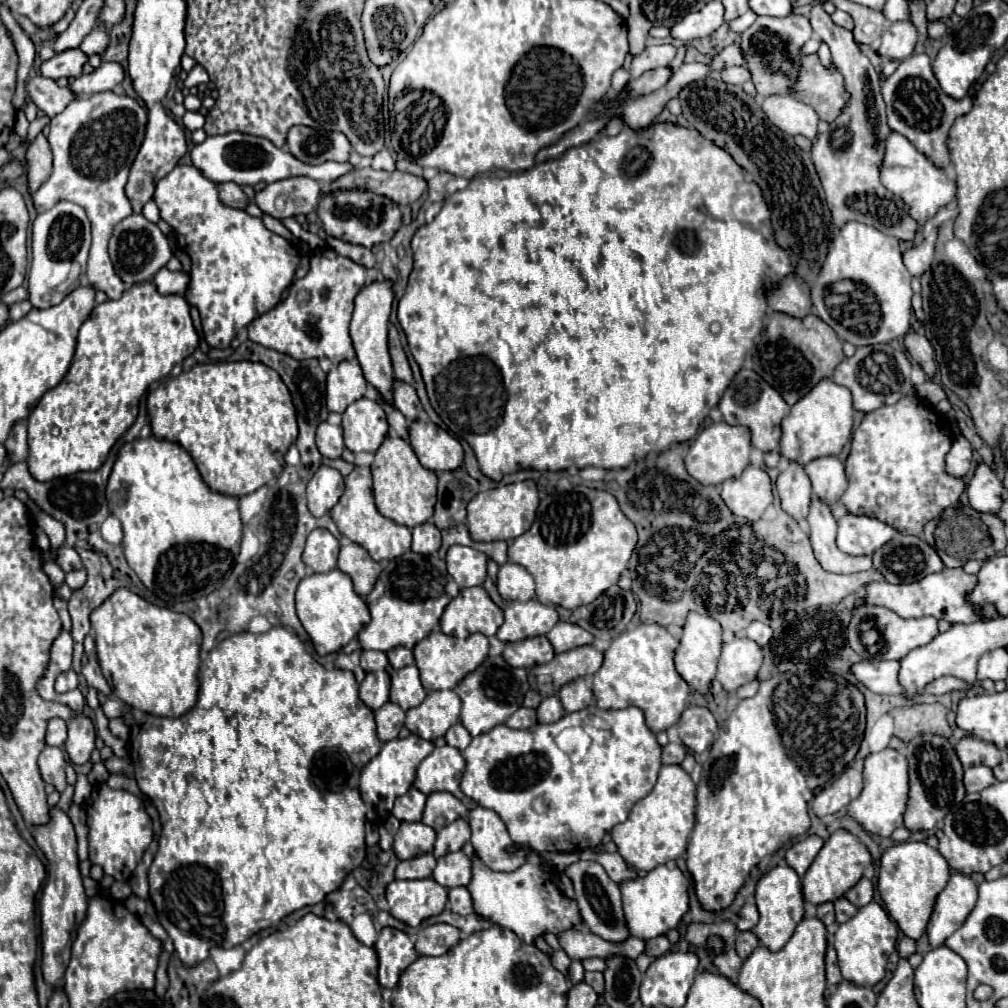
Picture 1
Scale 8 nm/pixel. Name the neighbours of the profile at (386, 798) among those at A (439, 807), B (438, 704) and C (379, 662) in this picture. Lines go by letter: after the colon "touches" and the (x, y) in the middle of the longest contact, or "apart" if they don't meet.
A: apart
B: touches (421, 737)
C: apart

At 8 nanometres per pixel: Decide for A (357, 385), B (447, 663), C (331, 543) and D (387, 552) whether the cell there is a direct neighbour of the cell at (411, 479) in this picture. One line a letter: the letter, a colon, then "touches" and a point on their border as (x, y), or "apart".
A: apart
B: apart
C: apart
D: touches (378, 509)

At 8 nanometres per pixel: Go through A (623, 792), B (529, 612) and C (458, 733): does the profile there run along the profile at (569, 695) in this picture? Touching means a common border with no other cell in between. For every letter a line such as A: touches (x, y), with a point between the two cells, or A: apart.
A: touches (579, 710)
B: apart
C: apart

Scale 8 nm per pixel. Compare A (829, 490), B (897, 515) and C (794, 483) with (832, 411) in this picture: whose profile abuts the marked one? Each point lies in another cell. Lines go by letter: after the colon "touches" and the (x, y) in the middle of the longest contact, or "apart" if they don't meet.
A: touches (822, 456)
B: touches (851, 434)
C: touches (795, 461)

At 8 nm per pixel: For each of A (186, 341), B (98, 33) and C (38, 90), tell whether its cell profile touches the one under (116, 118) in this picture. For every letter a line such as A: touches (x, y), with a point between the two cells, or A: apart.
A: touches (120, 295)
B: apart
C: touches (63, 108)

